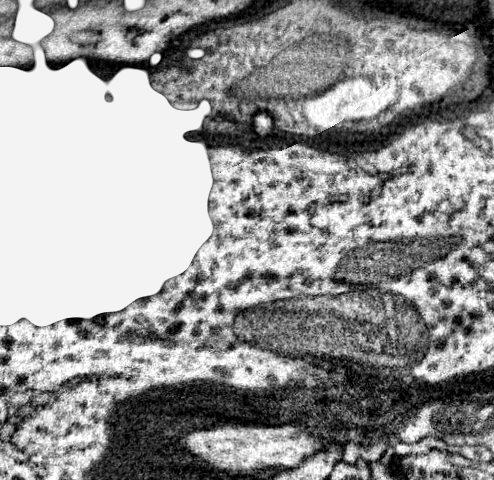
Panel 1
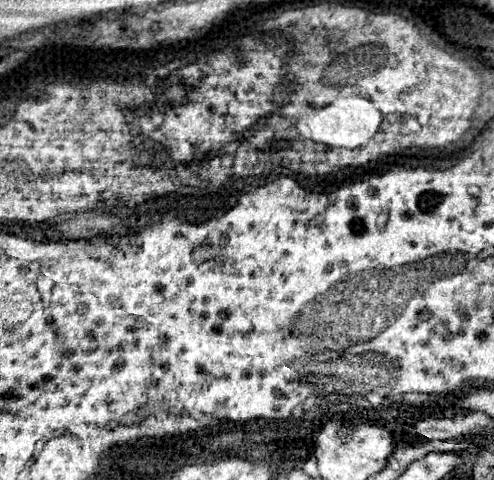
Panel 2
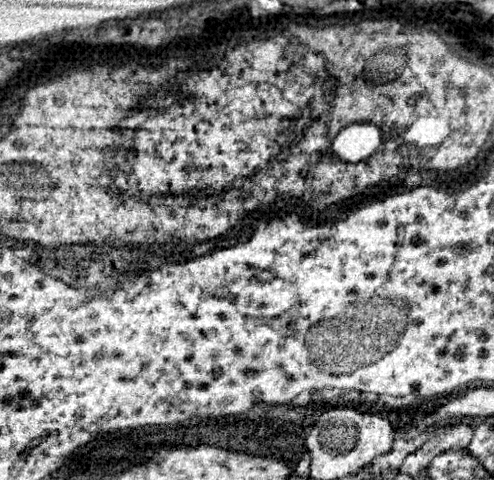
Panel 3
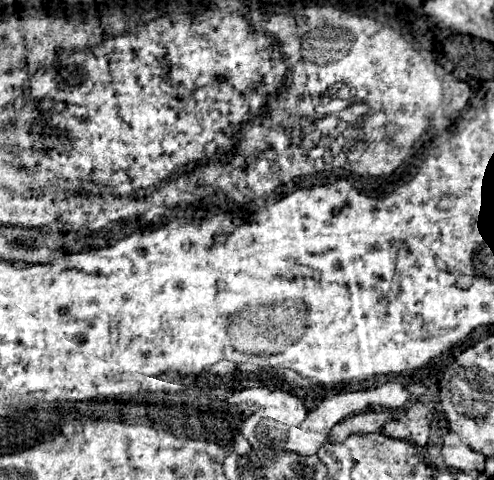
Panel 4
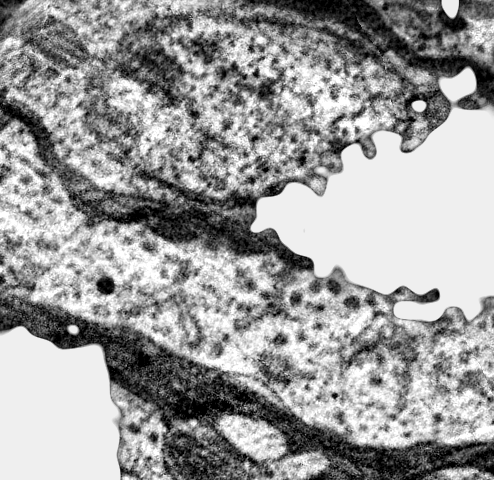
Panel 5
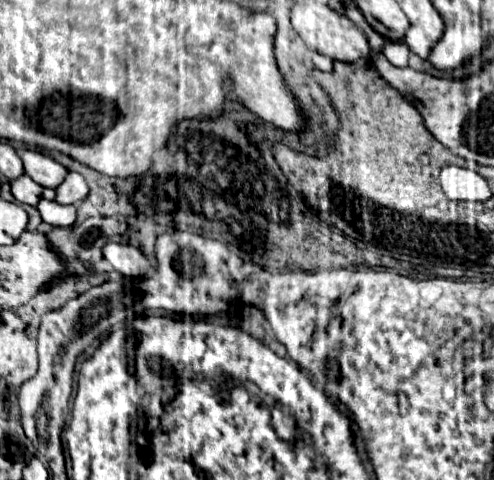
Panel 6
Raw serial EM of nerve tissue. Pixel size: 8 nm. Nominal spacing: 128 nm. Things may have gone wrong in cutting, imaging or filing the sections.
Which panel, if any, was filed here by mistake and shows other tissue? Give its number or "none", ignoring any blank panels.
6

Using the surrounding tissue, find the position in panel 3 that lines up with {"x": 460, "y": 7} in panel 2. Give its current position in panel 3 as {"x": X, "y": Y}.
{"x": 470, "y": 15}

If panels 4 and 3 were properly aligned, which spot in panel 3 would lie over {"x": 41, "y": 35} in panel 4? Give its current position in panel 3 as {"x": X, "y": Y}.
{"x": 105, "y": 71}

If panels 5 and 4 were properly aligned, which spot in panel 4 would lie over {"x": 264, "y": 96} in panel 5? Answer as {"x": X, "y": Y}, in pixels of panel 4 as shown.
{"x": 141, "y": 94}

